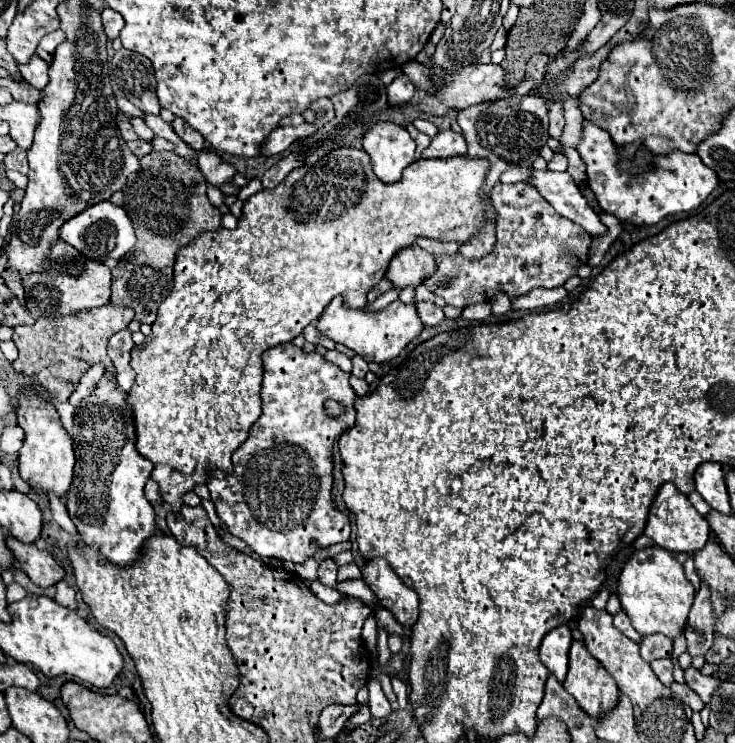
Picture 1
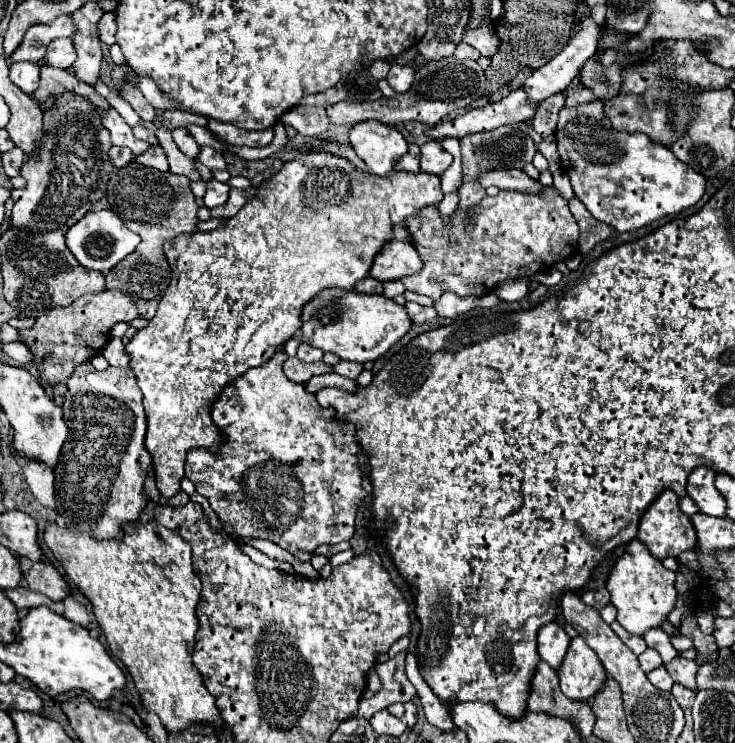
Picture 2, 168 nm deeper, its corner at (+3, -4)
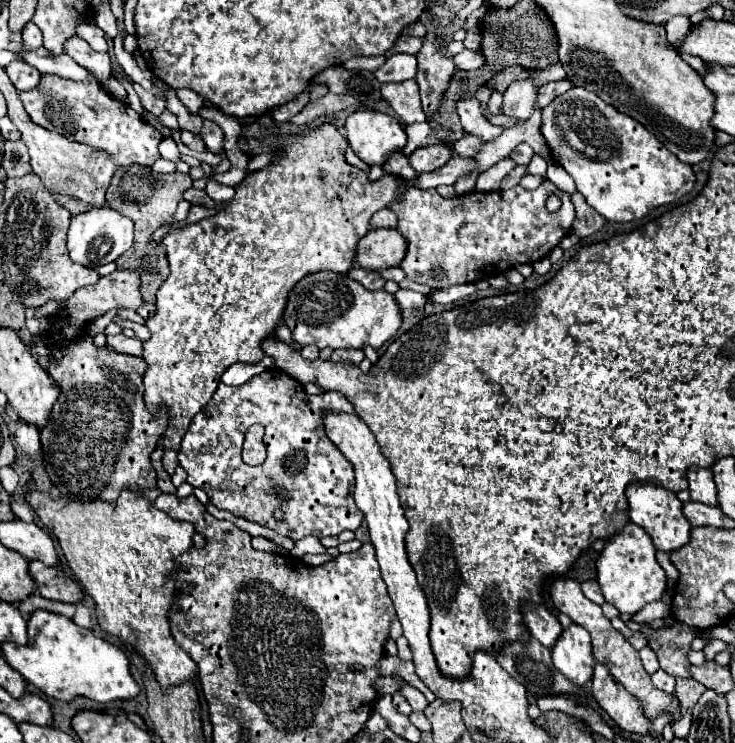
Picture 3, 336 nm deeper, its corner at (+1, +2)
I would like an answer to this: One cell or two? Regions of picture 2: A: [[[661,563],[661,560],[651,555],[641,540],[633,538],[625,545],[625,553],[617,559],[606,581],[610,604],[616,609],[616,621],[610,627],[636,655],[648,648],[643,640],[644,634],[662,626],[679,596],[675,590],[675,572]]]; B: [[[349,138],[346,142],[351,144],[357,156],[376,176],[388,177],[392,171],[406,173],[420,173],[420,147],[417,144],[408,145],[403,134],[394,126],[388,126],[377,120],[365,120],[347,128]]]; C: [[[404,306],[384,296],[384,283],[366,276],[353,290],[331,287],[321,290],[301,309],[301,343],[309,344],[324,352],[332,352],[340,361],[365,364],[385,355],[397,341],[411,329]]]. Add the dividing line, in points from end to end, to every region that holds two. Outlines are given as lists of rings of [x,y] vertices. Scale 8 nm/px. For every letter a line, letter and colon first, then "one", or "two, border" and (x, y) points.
A: two, border (616, 621), (628, 631), (642, 637)
B: two, border (408, 145), (404, 154), (393, 166), (394, 170)
C: two, border (354, 290), (362, 293), (383, 295)

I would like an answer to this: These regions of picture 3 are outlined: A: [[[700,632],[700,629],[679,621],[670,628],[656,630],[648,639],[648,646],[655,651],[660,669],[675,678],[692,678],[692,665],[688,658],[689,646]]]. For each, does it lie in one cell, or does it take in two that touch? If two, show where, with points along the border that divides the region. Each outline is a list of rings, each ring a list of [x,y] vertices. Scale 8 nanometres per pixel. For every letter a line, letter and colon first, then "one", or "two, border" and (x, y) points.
A: one

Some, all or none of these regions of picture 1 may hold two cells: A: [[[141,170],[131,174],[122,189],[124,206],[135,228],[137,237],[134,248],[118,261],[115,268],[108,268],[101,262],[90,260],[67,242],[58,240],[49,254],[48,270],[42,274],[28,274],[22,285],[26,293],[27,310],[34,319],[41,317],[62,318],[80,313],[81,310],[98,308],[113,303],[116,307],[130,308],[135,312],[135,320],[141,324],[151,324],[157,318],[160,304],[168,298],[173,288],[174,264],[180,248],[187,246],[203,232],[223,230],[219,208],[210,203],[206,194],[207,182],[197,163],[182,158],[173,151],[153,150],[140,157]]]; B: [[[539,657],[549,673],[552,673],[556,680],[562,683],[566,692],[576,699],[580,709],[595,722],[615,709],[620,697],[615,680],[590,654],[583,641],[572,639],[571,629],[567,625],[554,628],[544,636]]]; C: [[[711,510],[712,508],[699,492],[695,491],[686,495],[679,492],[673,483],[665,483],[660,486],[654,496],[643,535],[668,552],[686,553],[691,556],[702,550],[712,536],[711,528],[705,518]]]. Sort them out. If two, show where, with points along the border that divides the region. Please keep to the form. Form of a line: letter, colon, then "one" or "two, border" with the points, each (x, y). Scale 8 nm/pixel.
A: two, border (111, 270), (110, 286), (111, 302)
B: two, border (573, 640), (568, 650), (567, 670), (562, 683)
C: two, border (688, 495), (687, 498), (691, 504), (705, 516)

